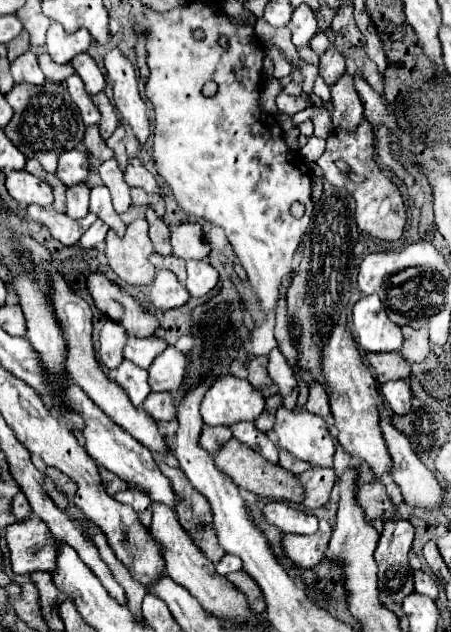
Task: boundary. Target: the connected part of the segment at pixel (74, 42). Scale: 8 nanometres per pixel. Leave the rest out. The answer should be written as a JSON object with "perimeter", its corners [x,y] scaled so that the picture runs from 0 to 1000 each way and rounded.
{"perimeter":[[[120,35],[102,51],[106,85],[129,101],[151,101],[169,85],[191,82],[200,66],[204,66],[204,57],[200,57],[200,51],[191,51],[191,44],[182,44],[164,54],[151,54],[137,44],[137,38]]]}

